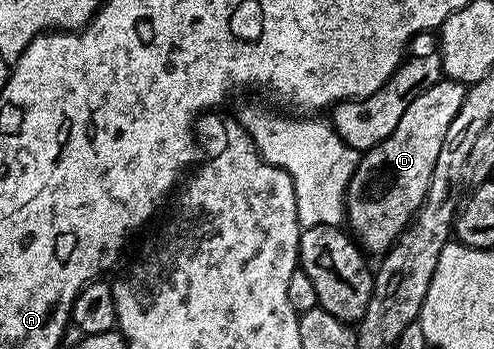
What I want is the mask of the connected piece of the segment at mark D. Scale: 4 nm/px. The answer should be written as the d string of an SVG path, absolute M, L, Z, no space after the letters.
M443 78L431 89L420 93L420 97L416 97L416 101L404 109L400 125L392 129L388 138L382 139L359 158L352 181L346 186L345 222L349 234L363 252L389 251L420 209L428 193L428 181L432 181L432 169L440 153L440 144L444 142L452 118L459 112L466 96L465 88L463 83Z

